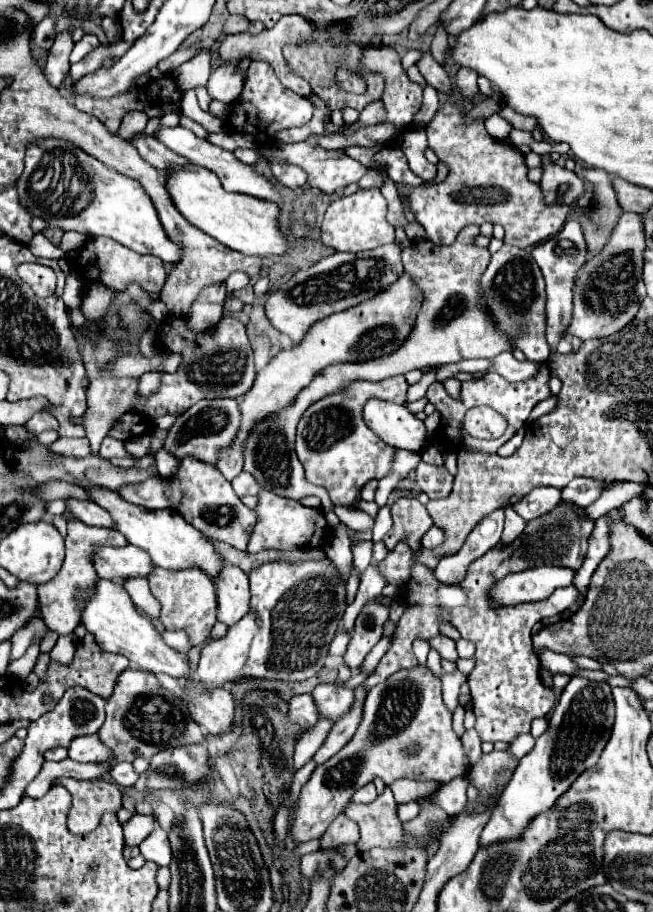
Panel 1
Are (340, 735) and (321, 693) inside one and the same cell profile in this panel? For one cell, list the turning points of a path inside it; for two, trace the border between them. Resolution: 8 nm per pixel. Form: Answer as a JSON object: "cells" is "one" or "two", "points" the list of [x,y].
{"cells":"two","points":[[332,725],[338,724],[339,720],[341,720],[342,717],[346,717],[346,715],[350,713],[351,708],[354,706],[355,703],[354,690]]}

